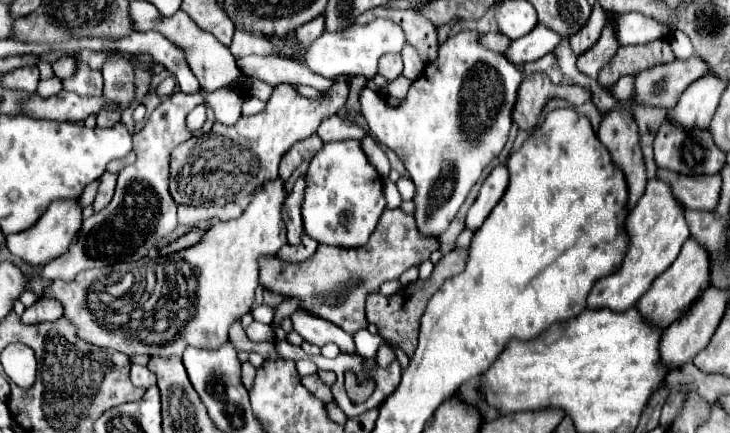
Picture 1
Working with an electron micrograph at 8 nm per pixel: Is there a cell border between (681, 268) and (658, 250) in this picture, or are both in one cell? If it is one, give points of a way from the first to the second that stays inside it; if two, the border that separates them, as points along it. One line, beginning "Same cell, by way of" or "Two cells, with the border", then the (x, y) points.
Two cells, with the border (636, 306), (638, 299), (651, 288), (653, 282), (677, 259), (683, 244), (690, 237)

